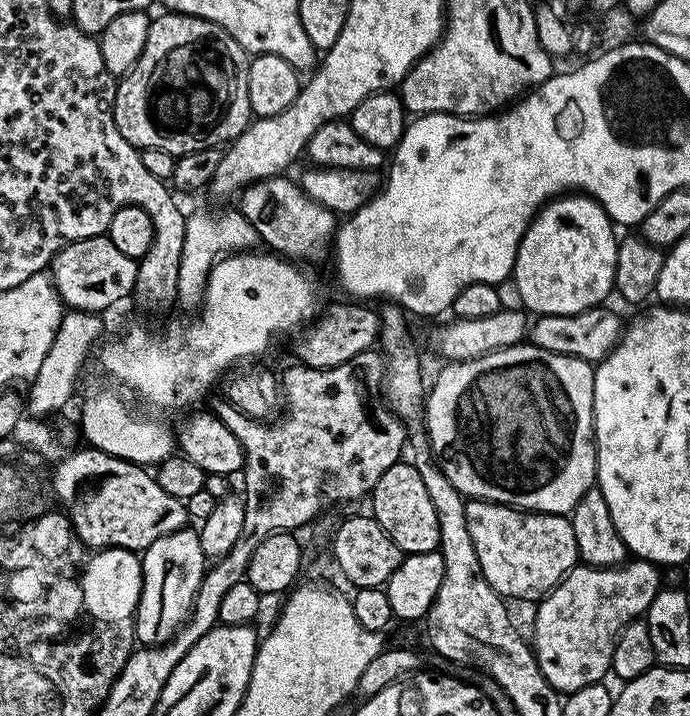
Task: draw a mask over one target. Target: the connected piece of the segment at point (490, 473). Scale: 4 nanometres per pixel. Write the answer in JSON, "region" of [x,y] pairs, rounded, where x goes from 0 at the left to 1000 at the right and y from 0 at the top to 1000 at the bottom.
{"region":[[[755,478],[743,483],[743,486],[729,486],[720,492],[704,494],[699,500],[687,500],[686,503],[657,503],[642,510],[643,515],[632,525],[632,532],[625,532],[623,541],[617,547],[614,561],[614,598],[620,602],[620,620],[626,624],[626,634],[632,638],[632,647],[638,649],[638,656],[643,666],[652,673],[652,679],[658,679],[667,686],[667,691],[674,696],[687,698],[709,698],[717,704],[741,704],[745,709],[752,709],[761,715],[804,715],[807,718],[828,716],[829,708],[843,696],[843,690],[849,690],[864,676],[864,612],[858,602],[858,568],[861,567],[861,514],[851,503],[839,503],[830,497],[816,497],[814,494],[803,494],[797,489],[786,489],[780,483]]]}

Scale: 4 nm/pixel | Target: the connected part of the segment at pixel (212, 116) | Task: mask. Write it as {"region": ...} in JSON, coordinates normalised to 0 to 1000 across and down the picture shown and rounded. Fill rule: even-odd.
{"region":[[[238,14],[233,18],[214,35],[212,64],[206,64],[200,87],[172,108],[168,119],[162,158],[171,187],[200,208],[241,209],[241,215],[254,219],[335,201],[368,166],[359,124],[361,74],[310,31],[262,17]]]}

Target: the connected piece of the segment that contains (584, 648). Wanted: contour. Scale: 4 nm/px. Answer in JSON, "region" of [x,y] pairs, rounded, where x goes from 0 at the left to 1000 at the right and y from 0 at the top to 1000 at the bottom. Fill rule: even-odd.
{"region":[[[926,779],[912,781],[891,793],[836,791],[775,845],[777,867],[771,872],[768,898],[775,909],[780,930],[803,965],[828,969],[843,964],[843,958],[868,955],[877,948],[875,943],[883,943],[893,890],[914,866],[938,856],[959,820],[957,799],[958,795],[952,789]]]}

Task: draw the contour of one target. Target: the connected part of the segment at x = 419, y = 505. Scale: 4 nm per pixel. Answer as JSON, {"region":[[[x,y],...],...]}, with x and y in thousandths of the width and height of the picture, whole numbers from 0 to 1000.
{"region":[[[575,645],[548,668],[539,682],[538,719],[571,751],[571,757],[587,774],[594,771],[630,771],[638,763],[635,740],[635,718],[629,712],[629,701],[623,701],[623,690],[617,690],[617,673],[612,673],[612,662],[606,662],[603,649],[596,645]]]}

